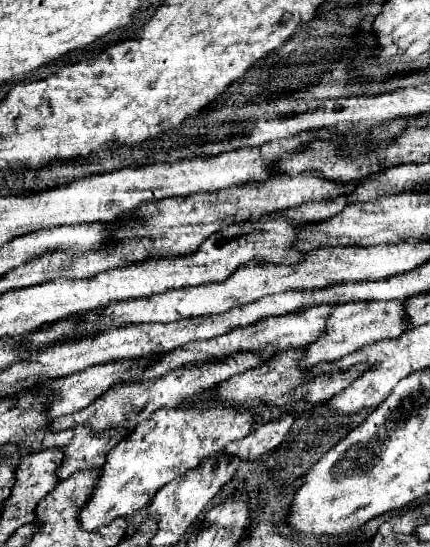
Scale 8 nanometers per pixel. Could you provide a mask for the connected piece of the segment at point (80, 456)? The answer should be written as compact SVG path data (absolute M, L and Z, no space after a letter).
M75 426L75 438L63 448L65 460L59 466L57 476L65 480L77 470L101 468L109 450L115 448L121 438L125 438L123 430L103 430L103 434L91 434L91 430L83 430L83 426Z

